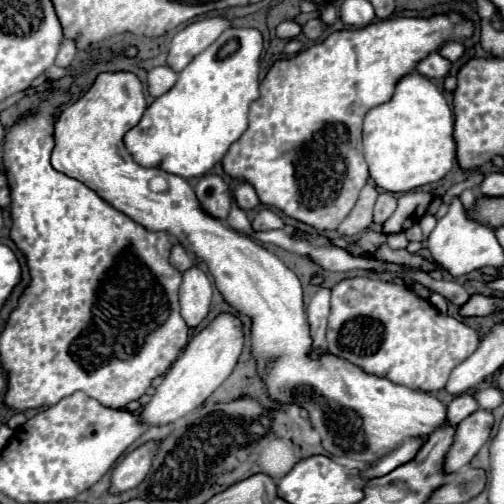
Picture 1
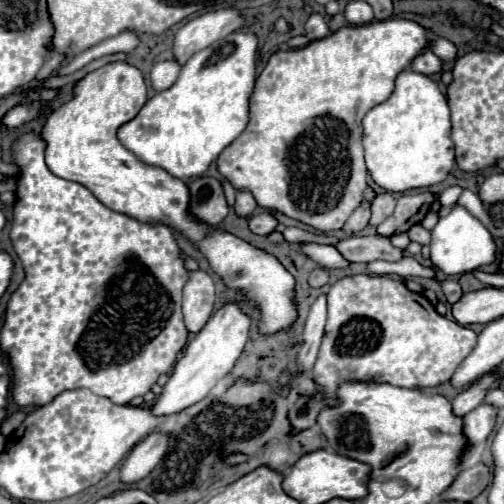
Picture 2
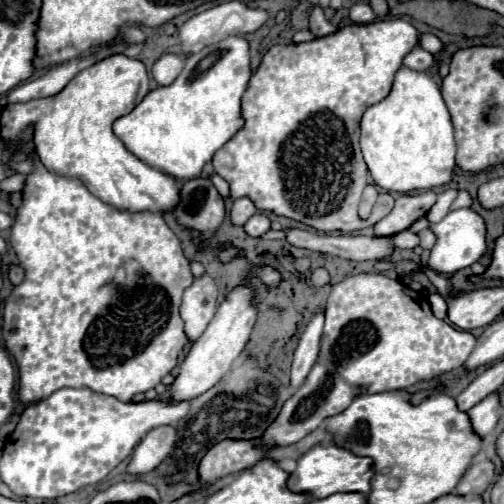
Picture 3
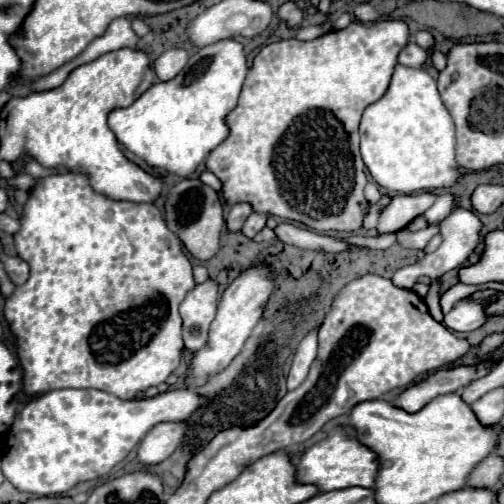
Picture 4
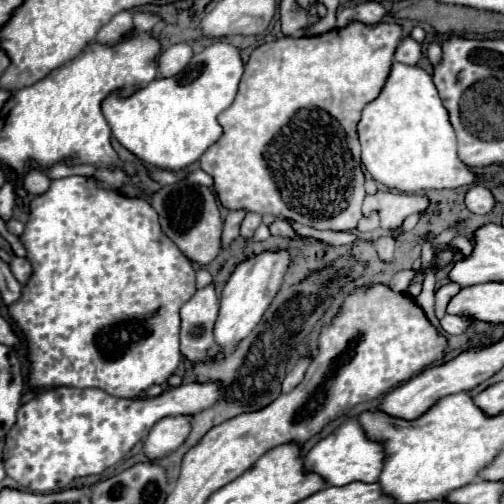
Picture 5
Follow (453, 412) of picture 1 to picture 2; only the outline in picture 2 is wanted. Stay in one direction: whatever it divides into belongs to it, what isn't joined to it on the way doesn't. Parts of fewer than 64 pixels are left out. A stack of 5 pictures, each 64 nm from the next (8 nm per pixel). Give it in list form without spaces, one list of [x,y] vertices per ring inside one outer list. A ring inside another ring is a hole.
[[[490,372],[488,376],[482,376],[480,380],[476,380],[476,384],[470,384],[466,390],[462,390],[454,400],[452,400],[452,408],[454,414],[464,416],[470,410],[474,410],[476,406],[480,406],[484,402],[484,396],[492,390],[492,386],[498,382],[500,374]]]

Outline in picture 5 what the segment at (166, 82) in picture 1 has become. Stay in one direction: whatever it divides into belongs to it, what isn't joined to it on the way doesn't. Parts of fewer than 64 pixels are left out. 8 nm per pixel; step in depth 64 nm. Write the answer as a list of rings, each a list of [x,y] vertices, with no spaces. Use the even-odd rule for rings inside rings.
[[[180,42],[170,46],[168,50],[164,50],[158,58],[158,68],[162,76],[174,76],[178,74],[192,58],[192,46],[188,42]]]

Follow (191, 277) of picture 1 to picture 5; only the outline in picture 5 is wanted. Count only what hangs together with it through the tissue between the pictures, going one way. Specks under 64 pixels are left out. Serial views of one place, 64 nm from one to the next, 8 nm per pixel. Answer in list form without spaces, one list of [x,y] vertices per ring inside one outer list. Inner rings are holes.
[[[214,286],[196,290],[196,294],[180,310],[180,352],[192,364],[218,362],[224,350],[214,340],[214,324],[218,318],[218,296]]]

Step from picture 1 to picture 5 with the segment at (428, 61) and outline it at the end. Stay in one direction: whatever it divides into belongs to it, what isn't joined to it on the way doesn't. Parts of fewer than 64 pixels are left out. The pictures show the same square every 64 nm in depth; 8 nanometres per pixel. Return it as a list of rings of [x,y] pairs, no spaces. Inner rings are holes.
[[[404,38],[394,52],[394,60],[402,62],[402,64],[416,64],[420,60],[420,56],[422,56],[420,44],[412,38]]]

